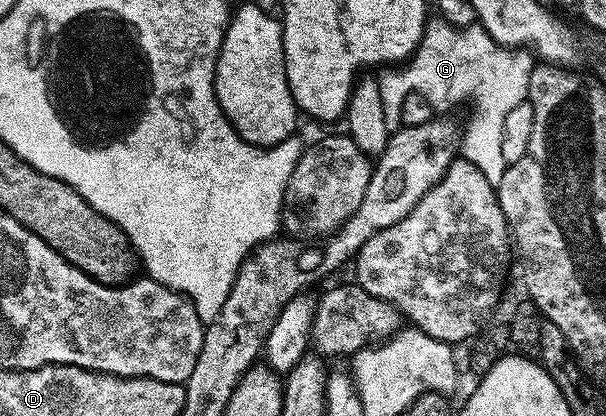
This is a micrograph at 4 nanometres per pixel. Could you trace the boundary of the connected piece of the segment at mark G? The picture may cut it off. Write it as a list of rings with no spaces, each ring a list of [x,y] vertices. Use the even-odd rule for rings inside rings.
[[[441,19],[429,20],[424,30],[422,43],[416,49],[416,54],[413,55],[411,61],[403,67],[396,67],[385,72],[388,74],[379,78],[386,123],[392,131],[399,130],[402,125],[400,120],[404,117],[404,104],[407,101],[409,104],[418,96],[426,99],[436,111],[456,109],[467,101],[473,101],[476,106],[472,109],[472,122],[468,125],[468,133],[466,129],[462,137],[462,157],[474,167],[478,167],[478,171],[482,171],[482,175],[492,185],[499,187],[509,167],[502,156],[502,131],[506,128],[506,115],[510,115],[514,107],[522,107],[522,103],[528,100],[530,75],[533,68],[534,57],[531,52],[505,49],[482,28],[456,29]]]

